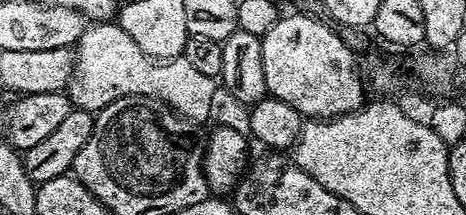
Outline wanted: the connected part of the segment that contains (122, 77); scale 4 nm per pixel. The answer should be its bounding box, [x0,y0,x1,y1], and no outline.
[69,20,217,124]

